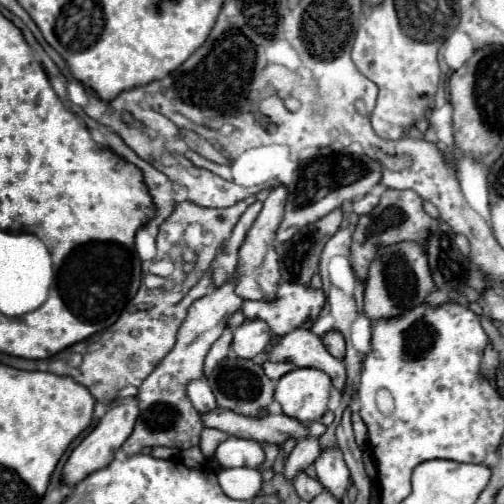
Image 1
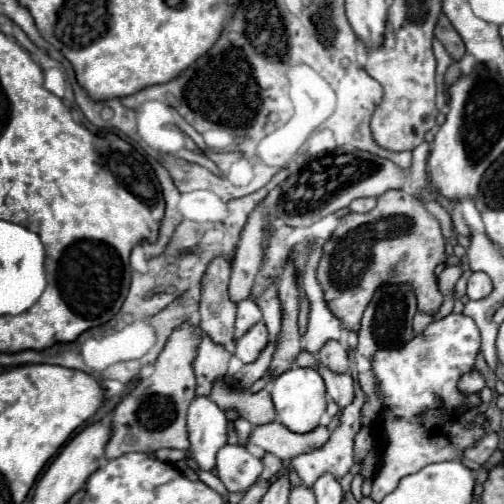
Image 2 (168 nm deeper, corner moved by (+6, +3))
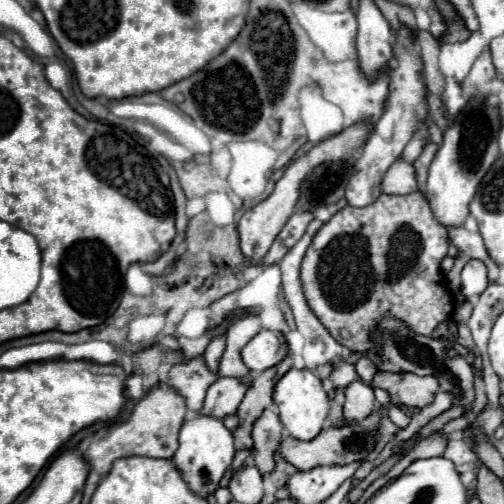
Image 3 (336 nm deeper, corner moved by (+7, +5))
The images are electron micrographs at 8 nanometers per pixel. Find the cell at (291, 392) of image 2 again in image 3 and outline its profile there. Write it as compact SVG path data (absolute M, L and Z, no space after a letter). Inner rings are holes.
M292 368L292 370L288 370L288 372L278 380L278 384L274 386L274 404L278 406L278 416L280 416L286 432L288 432L290 436L298 438L298 440L312 440L312 438L316 438L318 432L320 432L322 426L324 426L326 416L328 416L328 394L326 394L324 388L322 388L322 380L320 380L312 370L306 370L306 368L304 368L304 370Z

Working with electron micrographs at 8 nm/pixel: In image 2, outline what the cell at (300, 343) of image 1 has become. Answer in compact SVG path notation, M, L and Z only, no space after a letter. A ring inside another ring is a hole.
M325 366L317 368L319 374L325 380L327 386L327 394L339 404L339 408L345 408L353 402L355 398L355 390L353 390L353 378L351 374L333 374L331 370L327 370Z

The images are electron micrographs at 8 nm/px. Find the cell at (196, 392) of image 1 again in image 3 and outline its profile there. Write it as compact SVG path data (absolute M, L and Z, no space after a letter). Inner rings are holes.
M198 412L194 418L186 420L182 424L180 430L180 448L174 454L174 464L176 468L182 472L184 480L188 482L188 486L200 494L206 496L210 492L214 492L218 488L220 478L224 476L224 472L228 470L228 466L232 464L234 458L234 436L232 432L222 424L220 418L214 416L206 416L202 412Z

